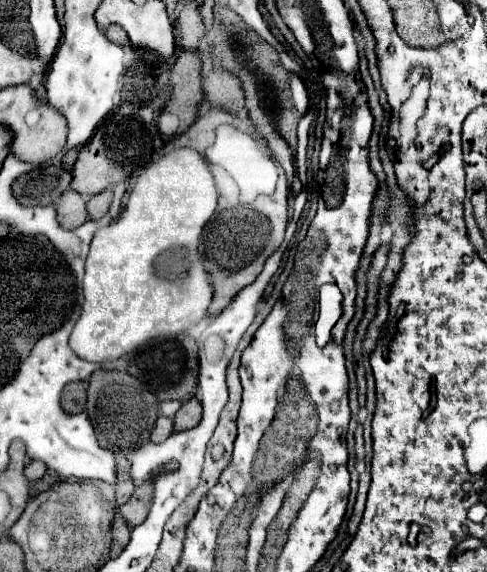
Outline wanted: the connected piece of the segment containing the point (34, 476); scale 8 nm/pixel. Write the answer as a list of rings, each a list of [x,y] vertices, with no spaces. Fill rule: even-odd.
[[[30,461],[26,467],[24,467],[24,473],[30,481],[38,481],[42,479],[42,475],[46,473],[46,465],[42,461]]]

